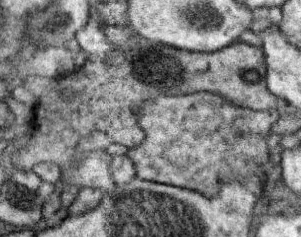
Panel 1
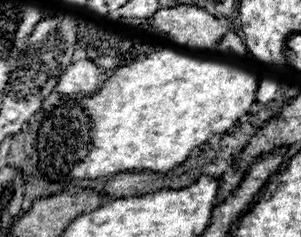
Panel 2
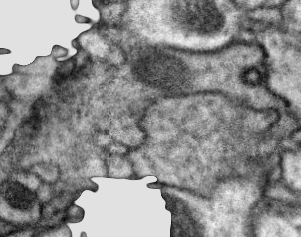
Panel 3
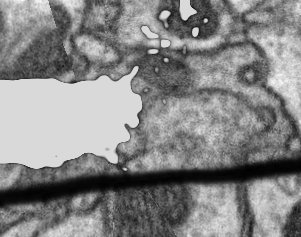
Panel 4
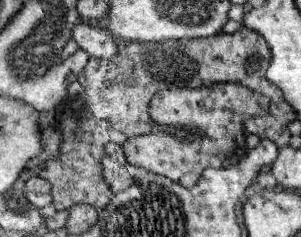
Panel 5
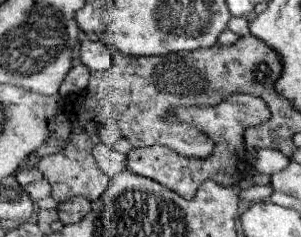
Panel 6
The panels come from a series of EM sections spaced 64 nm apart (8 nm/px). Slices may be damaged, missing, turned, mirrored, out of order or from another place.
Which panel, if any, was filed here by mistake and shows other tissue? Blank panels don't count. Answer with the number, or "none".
2

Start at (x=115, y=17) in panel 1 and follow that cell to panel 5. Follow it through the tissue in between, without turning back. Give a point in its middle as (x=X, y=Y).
(x=95, y=5)

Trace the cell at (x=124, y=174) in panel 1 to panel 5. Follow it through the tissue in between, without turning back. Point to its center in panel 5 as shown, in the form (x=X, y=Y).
(x=119, y=177)

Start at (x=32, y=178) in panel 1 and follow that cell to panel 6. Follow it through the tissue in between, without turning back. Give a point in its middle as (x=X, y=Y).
(x=40, y=190)

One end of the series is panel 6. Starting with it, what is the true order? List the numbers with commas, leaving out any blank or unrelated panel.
6, 5, 4, 3, 1

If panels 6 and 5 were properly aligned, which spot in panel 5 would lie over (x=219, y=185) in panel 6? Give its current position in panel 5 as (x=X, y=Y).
(x=215, y=174)

